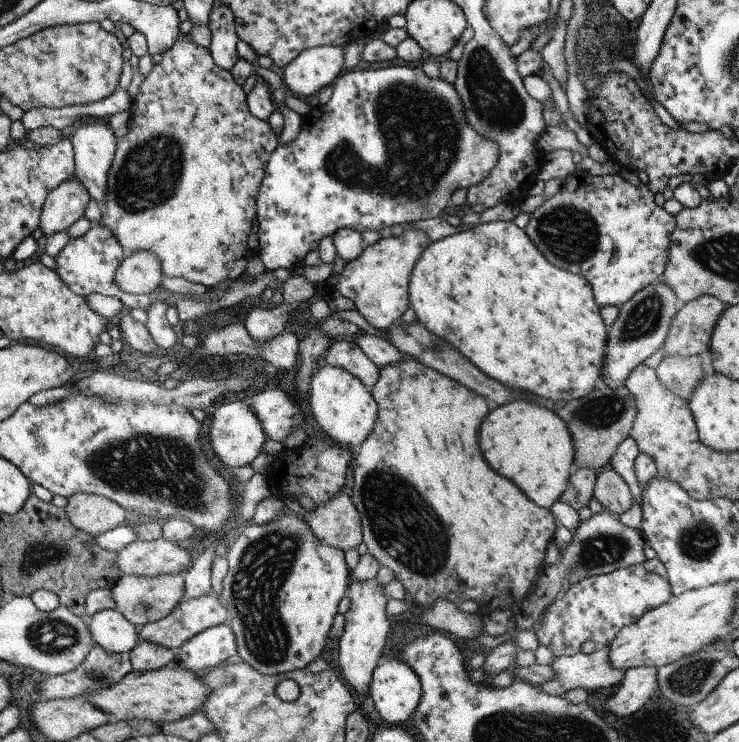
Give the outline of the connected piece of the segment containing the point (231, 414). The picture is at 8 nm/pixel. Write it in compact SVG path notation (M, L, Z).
M235 401L224 403L216 408L211 416L210 422L210 446L220 458L220 462L224 462L224 466L228 468L240 468L240 466L248 466L253 460L262 453L263 446L268 439L262 422L256 418L256 414L250 410L250 404L244 401Z

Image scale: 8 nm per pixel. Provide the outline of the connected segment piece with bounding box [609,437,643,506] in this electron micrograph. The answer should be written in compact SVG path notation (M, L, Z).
M628 437L612 455L609 465L624 478L634 500L642 506L642 488L639 486L639 482L635 474L635 458L640 454L634 438Z

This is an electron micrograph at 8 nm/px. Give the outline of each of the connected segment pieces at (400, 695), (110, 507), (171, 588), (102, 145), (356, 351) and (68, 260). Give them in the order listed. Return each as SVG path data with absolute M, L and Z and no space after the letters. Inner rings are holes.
M396 657L387 658L374 669L369 686L374 708L384 723L392 726L403 725L404 721L413 716L422 696L420 678L412 672L412 668L408 664L396 660Z
M97 494L72 495L63 509L74 528L93 537L122 527L127 518L127 512L121 504Z
M181 574L158 575L155 577L139 577L136 575L124 575L118 579L112 592L116 596L116 610L138 628L145 624L158 622L172 614L172 610L184 599L184 577Z
M88 119L80 122L70 138L75 150L75 178L84 184L91 197L98 202L100 206L104 204L104 196L108 194L108 179L110 178L111 164L116 152L116 136L112 128L106 122L100 122L98 119Z
M338 340L330 345L324 358L328 366L342 367L356 376L367 389L371 389L379 378L380 369L360 350L354 341Z
M98 220L91 224L90 229L84 235L70 238L61 252L54 256L54 262L56 262L54 272L78 296L86 297L92 294L113 296L128 308L142 308L142 310L146 311L146 308L150 306L151 296L132 295L122 292L119 285L116 284L115 274L125 257L120 240L112 234L112 230L108 226L104 226Z

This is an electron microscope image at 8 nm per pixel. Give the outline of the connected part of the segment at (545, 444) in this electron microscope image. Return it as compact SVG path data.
M526 400L498 406L484 418L478 444L490 468L512 480L538 506L552 508L568 488L574 471L574 440L566 422L550 408Z

